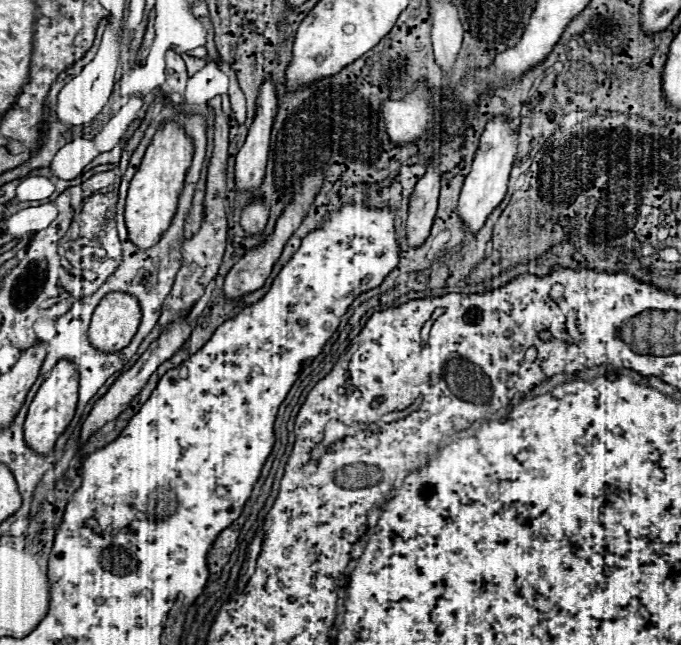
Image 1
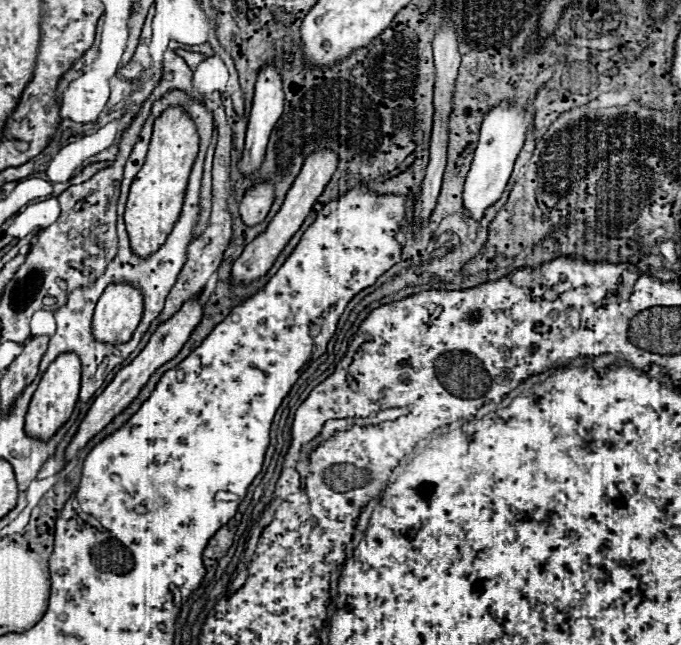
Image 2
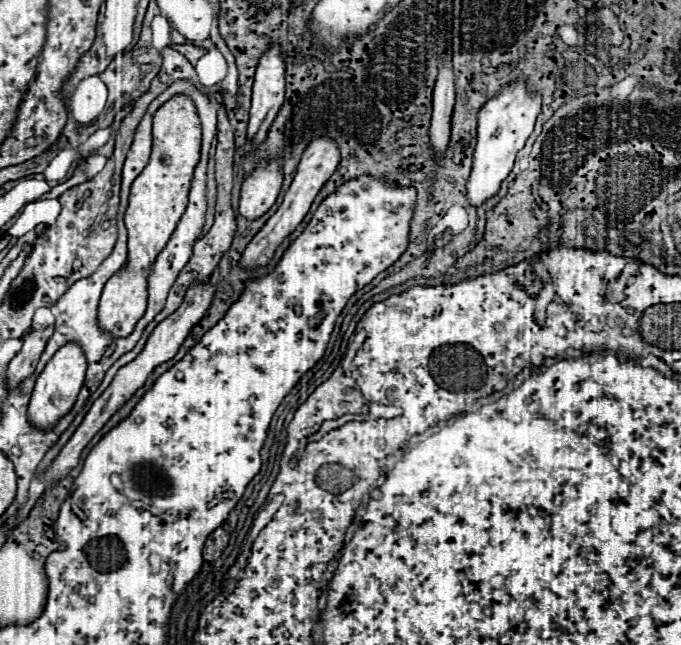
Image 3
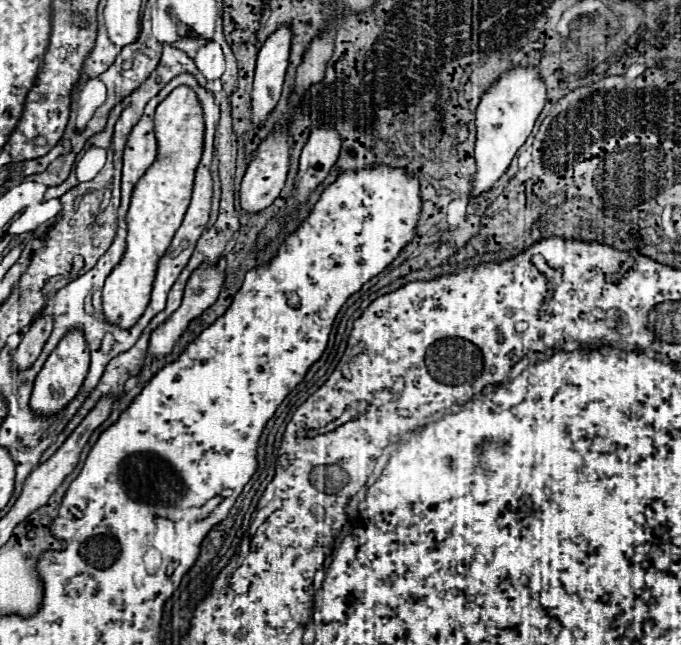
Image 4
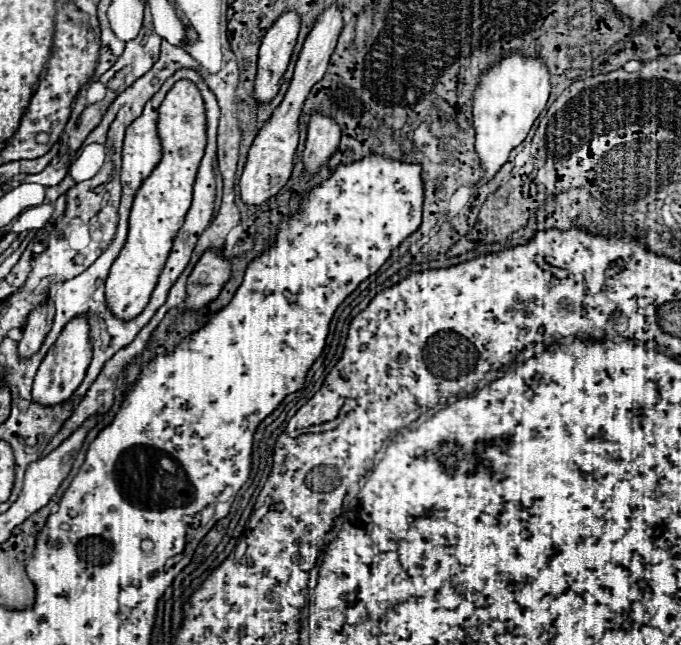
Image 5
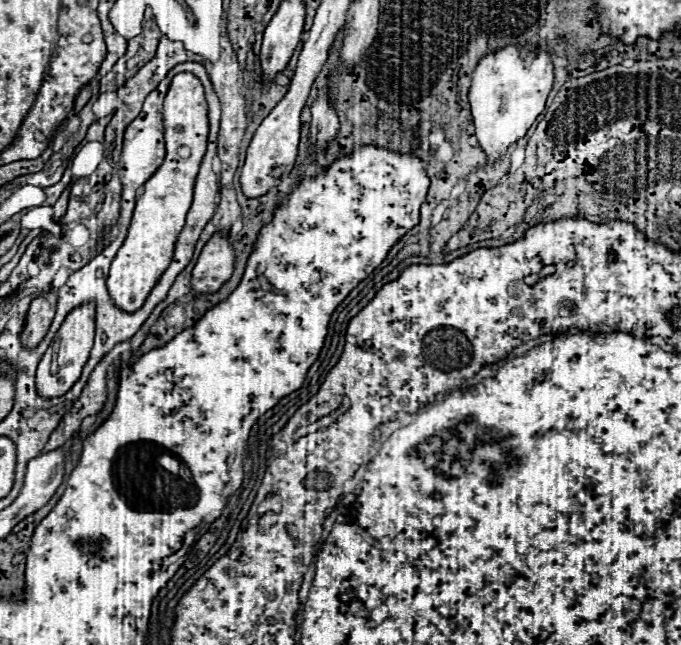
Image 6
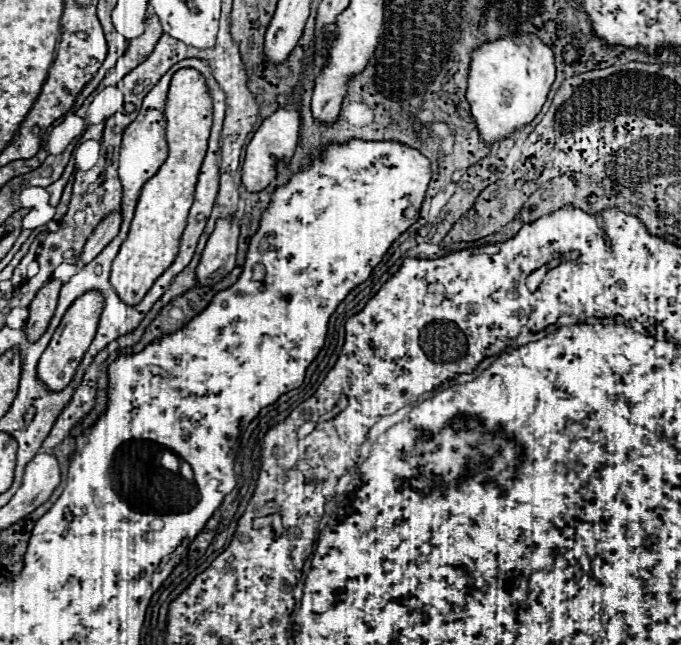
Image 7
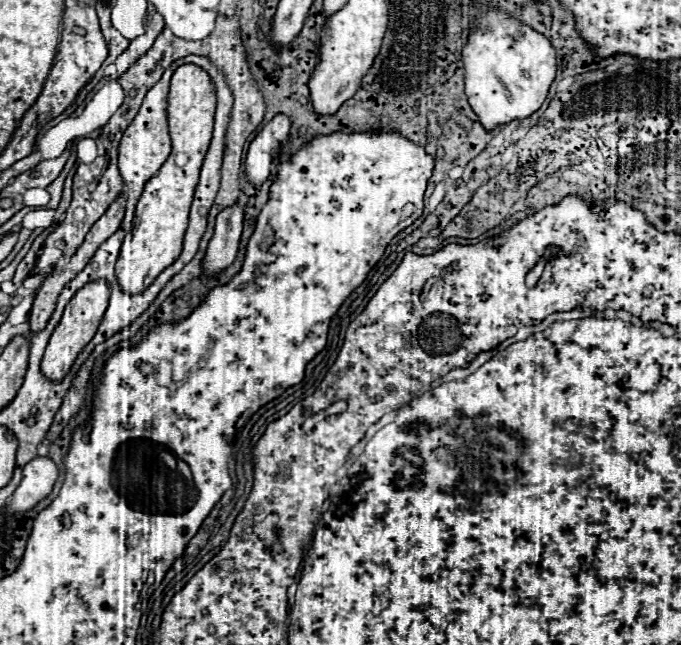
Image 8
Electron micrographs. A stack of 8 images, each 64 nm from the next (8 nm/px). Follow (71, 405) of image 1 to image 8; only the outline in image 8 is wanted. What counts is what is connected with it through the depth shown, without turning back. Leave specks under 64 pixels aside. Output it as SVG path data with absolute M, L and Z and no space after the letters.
M90 282L82 290L78 290L76 296L68 302L68 306L64 308L64 316L48 342L42 364L40 364L40 370L48 380L54 380L54 384L58 384L70 372L70 368L72 368L74 360L78 358L78 354L82 352L82 348L94 338L98 324L102 322L102 316L106 312L108 298L110 298L110 288L106 282Z

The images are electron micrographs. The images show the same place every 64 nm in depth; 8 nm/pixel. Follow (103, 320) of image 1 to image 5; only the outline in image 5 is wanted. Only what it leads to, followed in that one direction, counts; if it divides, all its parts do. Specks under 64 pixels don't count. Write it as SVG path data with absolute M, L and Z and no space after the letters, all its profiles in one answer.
M180 80L168 92L158 108L158 136L162 142L162 160L134 196L128 222L128 240L106 278L106 306L114 316L118 316L118 320L134 320L134 316L146 308L172 250L172 240L184 224L184 216L192 202L192 186L206 148L204 100L196 84Z

